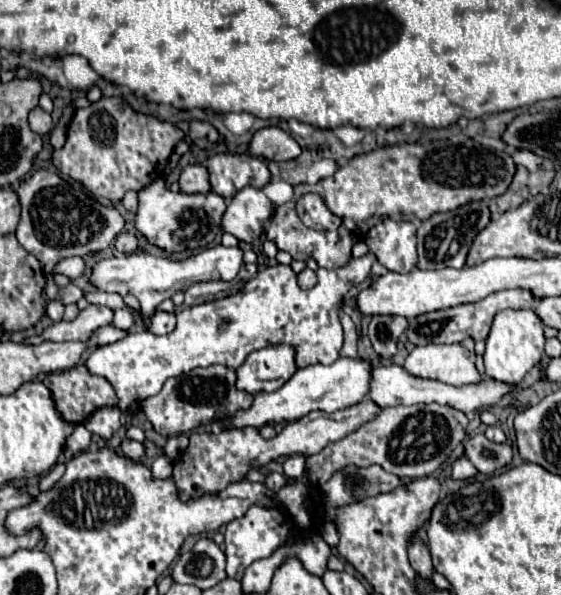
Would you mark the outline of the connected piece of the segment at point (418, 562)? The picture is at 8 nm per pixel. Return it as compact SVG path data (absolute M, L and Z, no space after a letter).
M414 533L410 539L408 539L408 559L410 559L410 565L414 567L414 571L424 577L424 579L430 579L432 575L432 561L430 561L430 551L428 547L418 539L418 535Z

